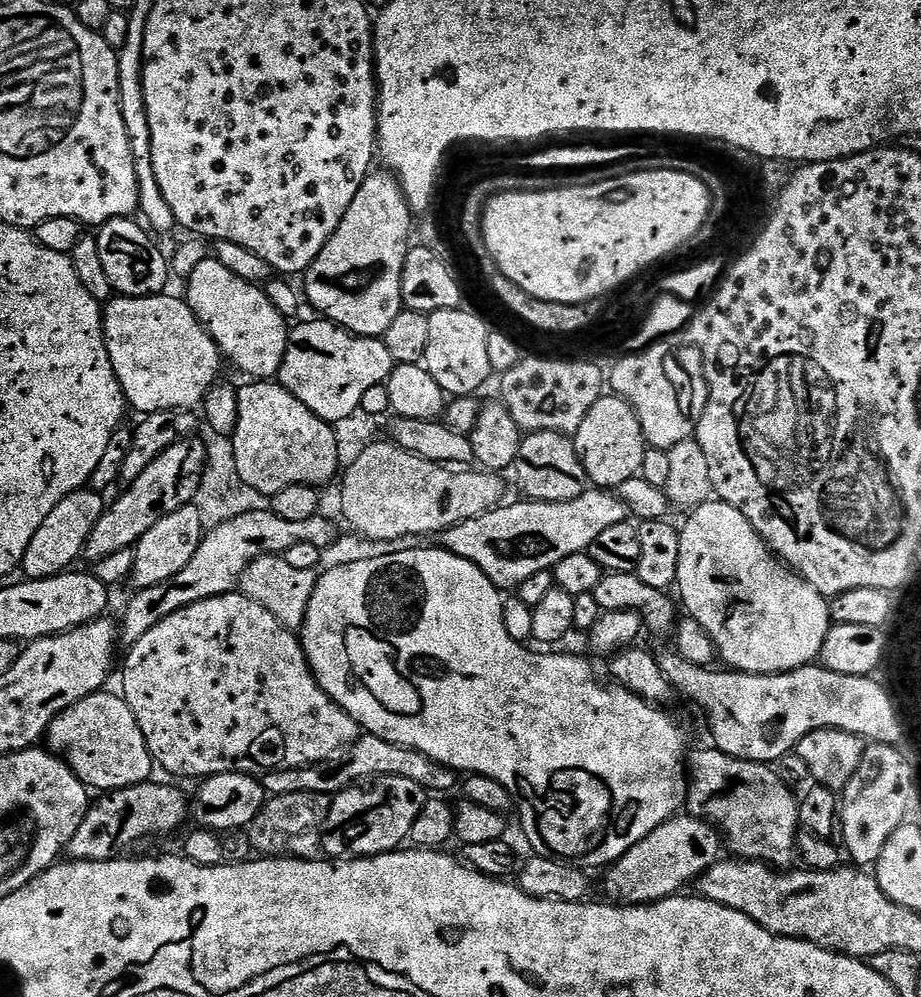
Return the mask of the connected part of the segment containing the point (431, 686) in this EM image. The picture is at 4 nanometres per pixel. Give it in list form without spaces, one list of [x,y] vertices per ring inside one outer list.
[[[433,546],[433,548],[404,548],[401,552],[388,552],[385,556],[368,556],[365,560],[352,560],[349,564],[340,564],[337,568],[330,569],[329,572],[323,572],[319,573],[314,586],[314,594],[310,598],[310,606],[306,610],[306,618],[302,629],[304,653],[308,659],[308,665],[312,668],[312,673],[316,675],[316,681],[322,686],[322,690],[326,690],[326,694],[330,694],[330,698],[334,703],[342,710],[346,710],[346,714],[350,714],[350,718],[354,718],[357,725],[367,735],[386,738],[386,742],[394,742],[398,746],[406,746],[407,748],[418,750],[430,758],[434,758],[434,762],[438,762],[447,768],[453,768],[458,774],[485,776],[486,778],[494,778],[494,782],[502,782],[502,786],[506,786],[506,790],[511,792],[519,803],[520,800],[524,803],[524,836],[528,839],[528,844],[532,847],[531,851],[535,855],[549,856],[555,860],[565,860],[566,863],[577,865],[585,870],[600,867],[600,869],[603,869],[605,866],[615,864],[618,858],[622,858],[626,854],[626,850],[630,850],[630,846],[642,842],[642,838],[646,838],[646,834],[658,830],[658,826],[662,826],[666,821],[672,819],[687,805],[688,774],[684,747],[688,744],[688,736],[680,729],[679,722],[670,713],[663,712],[660,709],[663,707],[657,706],[653,701],[644,700],[641,696],[636,696],[630,690],[619,686],[607,688],[606,685],[599,684],[596,681],[596,672],[592,669],[592,664],[588,660],[571,660],[566,653],[556,652],[560,650],[540,651],[544,653],[531,652],[527,643],[510,638],[510,634],[506,630],[506,622],[504,621],[505,597],[502,595],[501,589],[497,588],[494,582],[490,582],[490,578],[486,578],[486,574],[482,574],[482,570],[478,570],[478,566],[474,566],[474,562],[466,562],[466,558],[458,558],[453,552],[447,552],[442,547]]]

